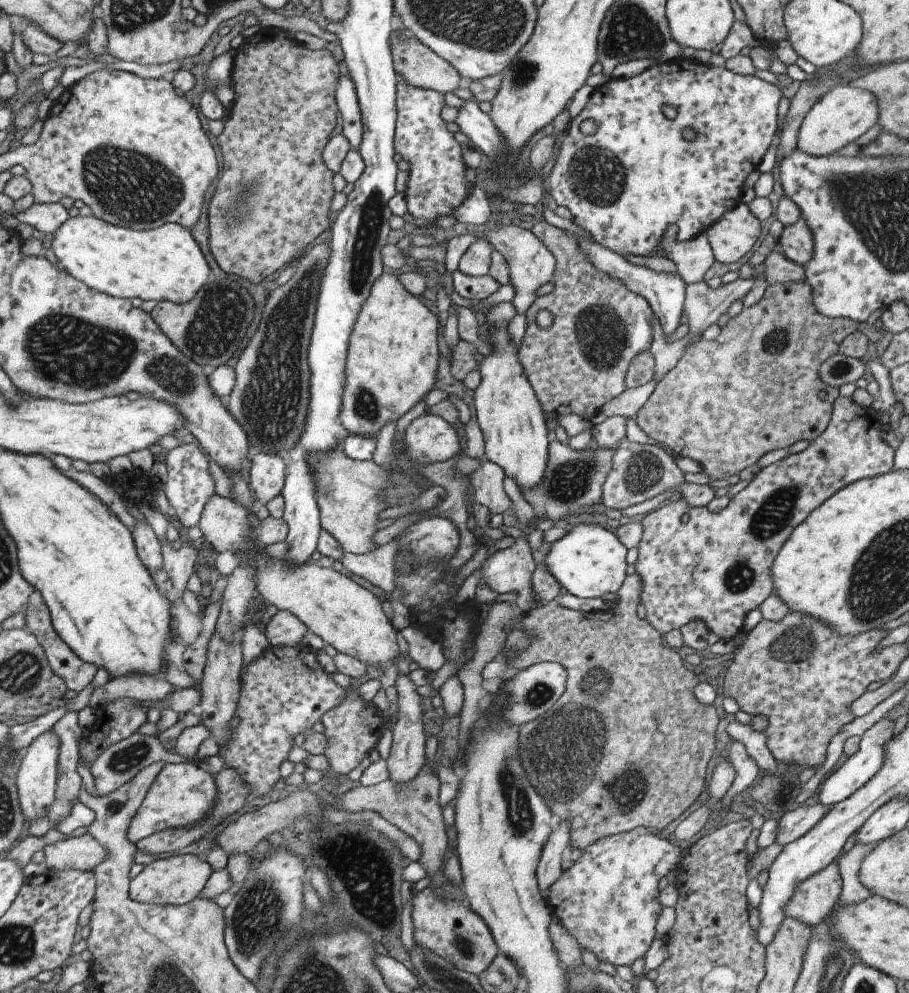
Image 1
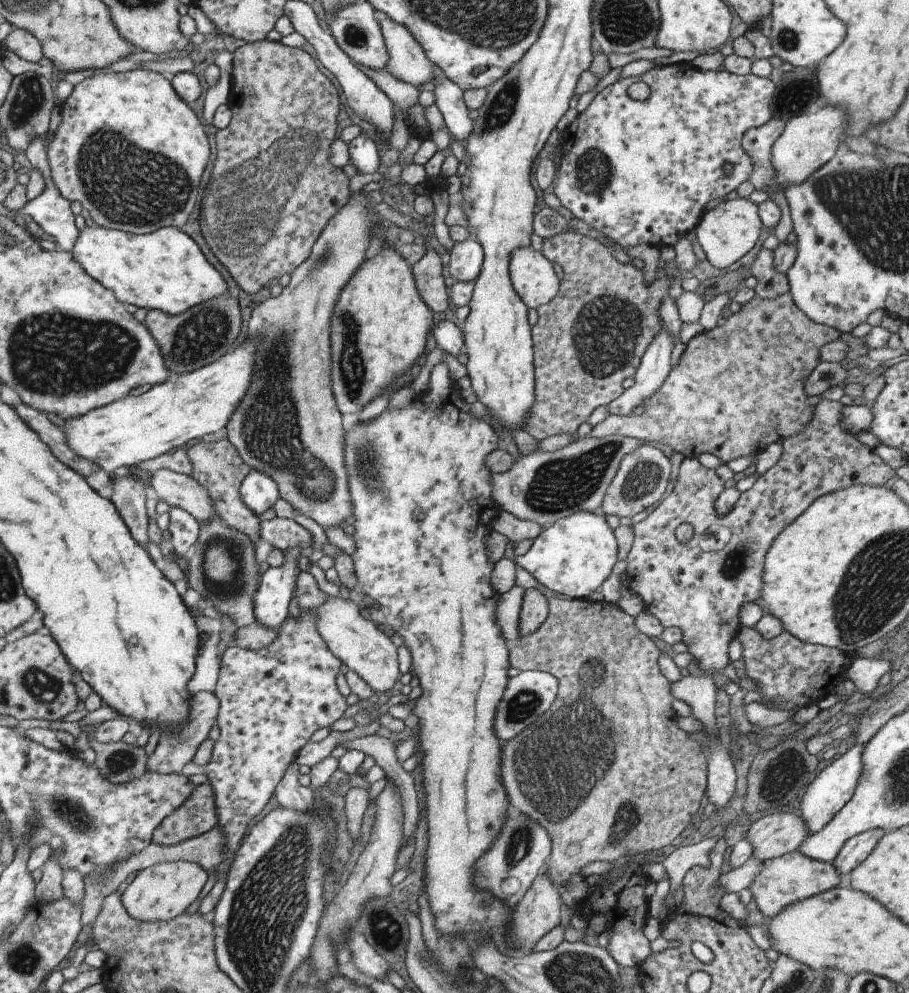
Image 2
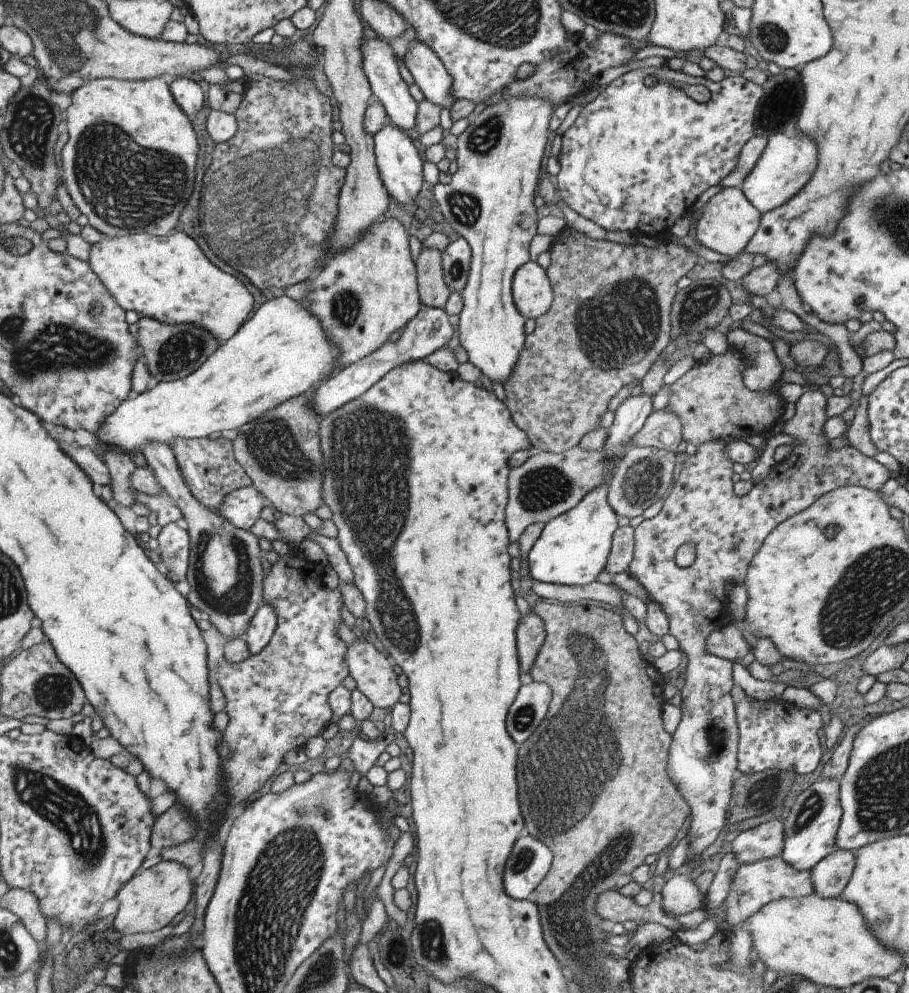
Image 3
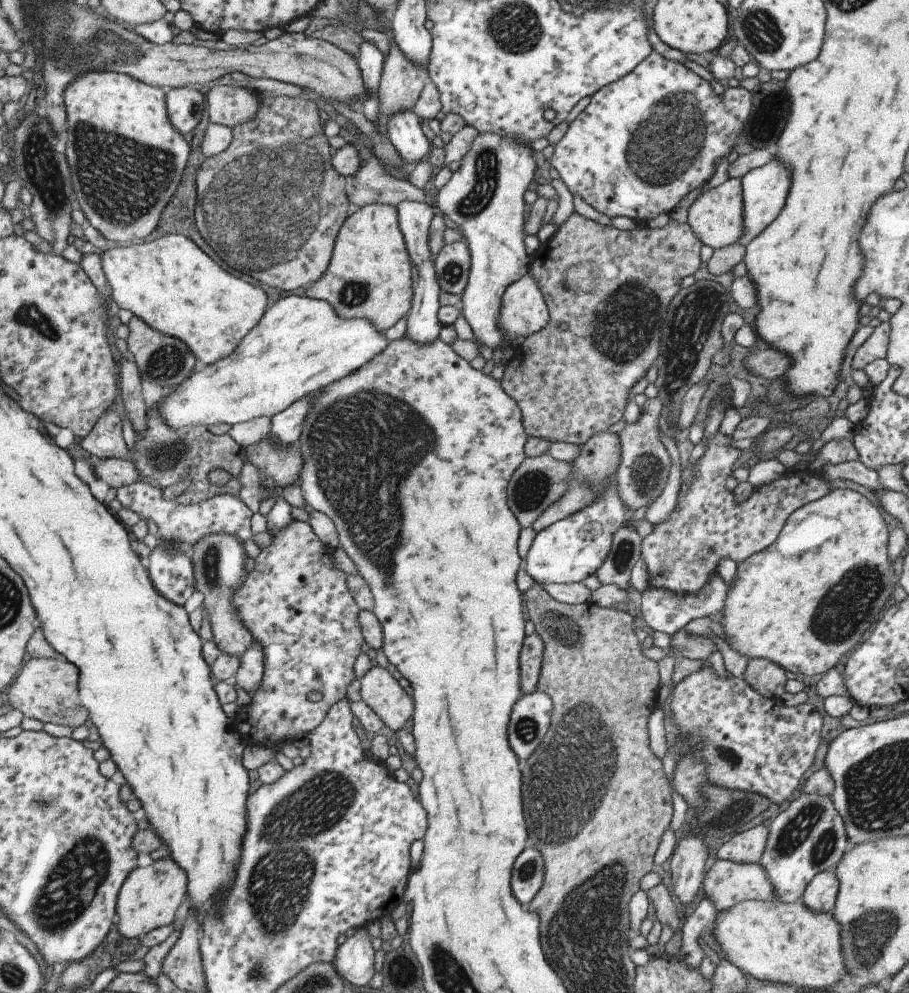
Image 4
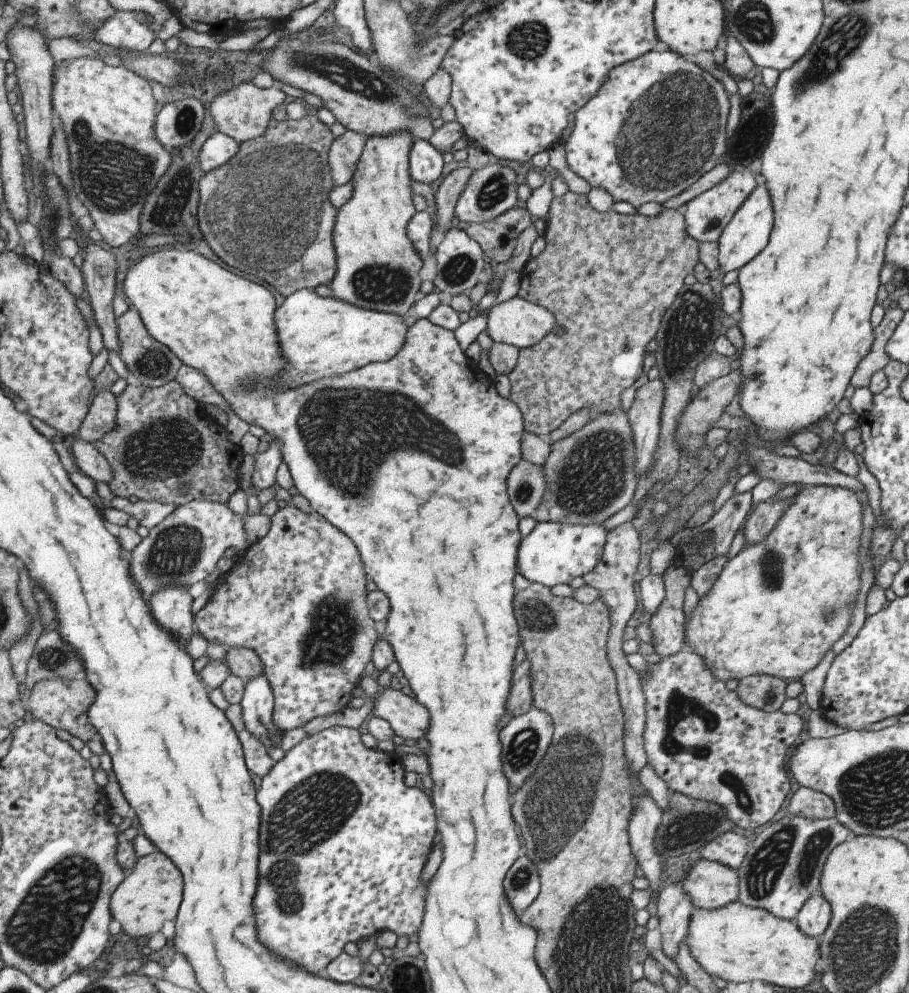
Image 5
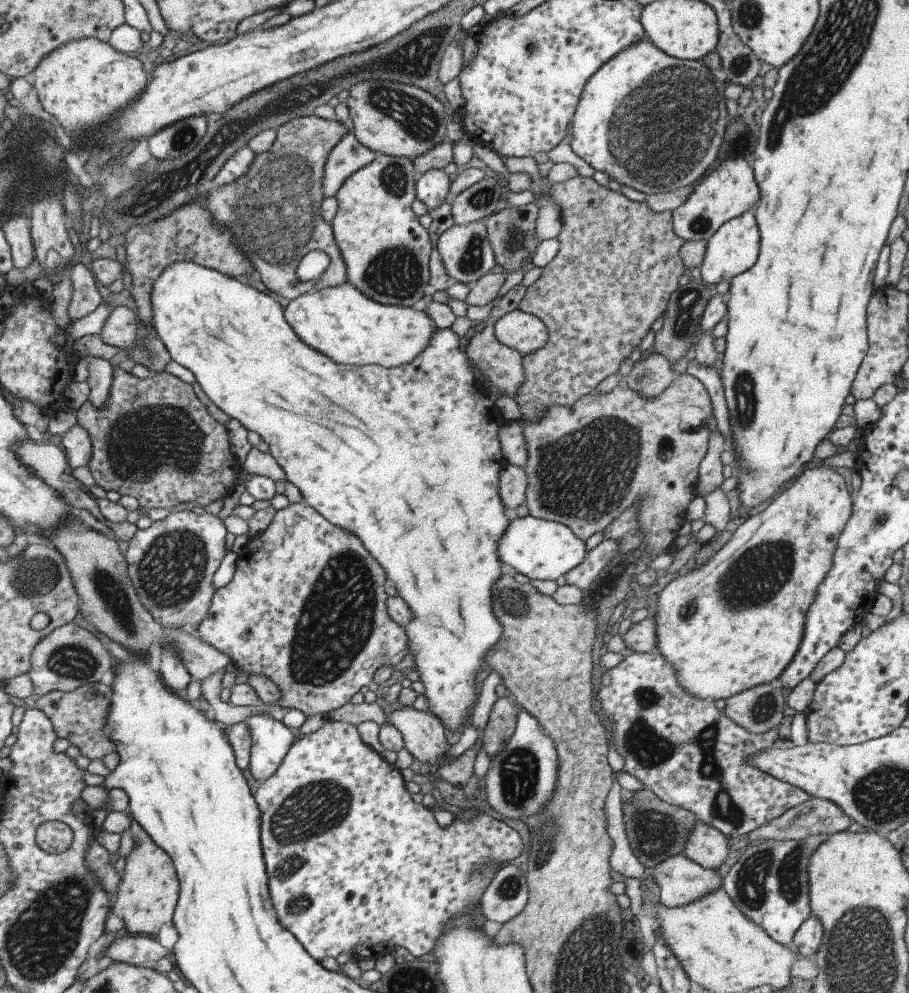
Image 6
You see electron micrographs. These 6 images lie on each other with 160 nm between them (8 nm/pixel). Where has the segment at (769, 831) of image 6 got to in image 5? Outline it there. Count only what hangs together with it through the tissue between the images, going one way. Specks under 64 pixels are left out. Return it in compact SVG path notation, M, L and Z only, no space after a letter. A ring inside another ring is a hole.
M799 787L787 804L786 814L804 819L830 819L835 816L834 802L825 793Z

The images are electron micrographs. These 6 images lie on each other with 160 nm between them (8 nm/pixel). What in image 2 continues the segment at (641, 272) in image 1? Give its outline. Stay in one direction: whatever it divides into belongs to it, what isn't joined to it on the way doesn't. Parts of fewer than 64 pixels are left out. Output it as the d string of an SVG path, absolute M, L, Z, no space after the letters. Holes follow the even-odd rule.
M661 322L661 330L657 332L657 336L653 336L633 374L633 386L606 405L607 414L628 416L635 406L643 404L643 400L649 398L649 394L657 392L659 384L671 371L670 354L675 344L673 336Z

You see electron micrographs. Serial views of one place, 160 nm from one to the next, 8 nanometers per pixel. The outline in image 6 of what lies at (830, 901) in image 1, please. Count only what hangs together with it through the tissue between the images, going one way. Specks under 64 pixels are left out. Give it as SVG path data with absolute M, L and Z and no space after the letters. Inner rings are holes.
M681 853L652 866L652 877L659 888L658 902L666 907L689 904L721 887L717 870L704 869Z

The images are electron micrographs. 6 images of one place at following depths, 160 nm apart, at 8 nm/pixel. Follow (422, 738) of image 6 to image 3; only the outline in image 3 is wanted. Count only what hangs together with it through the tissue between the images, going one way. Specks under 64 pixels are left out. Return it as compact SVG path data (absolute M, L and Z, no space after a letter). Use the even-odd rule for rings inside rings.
M357 639L351 646L346 647L344 654L348 674L353 678L356 689L369 700L373 708L387 708L398 702L400 688L397 685L396 675L391 669L389 658L383 653L378 645L372 645L367 641L361 643Z

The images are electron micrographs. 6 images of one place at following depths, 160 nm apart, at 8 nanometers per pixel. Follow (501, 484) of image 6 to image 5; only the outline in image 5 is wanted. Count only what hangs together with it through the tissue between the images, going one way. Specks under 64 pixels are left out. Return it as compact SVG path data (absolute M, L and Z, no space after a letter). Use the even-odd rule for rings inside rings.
M520 460L506 476L506 493L519 519L532 516L543 491L542 466Z

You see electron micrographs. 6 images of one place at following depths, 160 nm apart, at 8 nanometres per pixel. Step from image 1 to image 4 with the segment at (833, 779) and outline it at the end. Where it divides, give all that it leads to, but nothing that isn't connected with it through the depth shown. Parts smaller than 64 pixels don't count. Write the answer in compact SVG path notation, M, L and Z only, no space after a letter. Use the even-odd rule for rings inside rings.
M802 792L783 812L773 818L766 829L767 838L760 859L756 863L763 869L767 882L770 882L770 888L775 890L772 898L782 903L792 903L801 898L809 881L821 871L833 871L841 855L852 847L846 837L840 813L834 809L830 797L821 795Z

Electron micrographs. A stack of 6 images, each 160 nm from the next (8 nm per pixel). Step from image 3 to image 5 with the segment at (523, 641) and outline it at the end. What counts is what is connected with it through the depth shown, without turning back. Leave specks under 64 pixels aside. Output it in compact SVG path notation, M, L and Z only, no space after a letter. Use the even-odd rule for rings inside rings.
M525 659L511 678L511 690L507 694L507 706L505 706L505 714L509 716L523 714L532 707L528 668L528 661Z

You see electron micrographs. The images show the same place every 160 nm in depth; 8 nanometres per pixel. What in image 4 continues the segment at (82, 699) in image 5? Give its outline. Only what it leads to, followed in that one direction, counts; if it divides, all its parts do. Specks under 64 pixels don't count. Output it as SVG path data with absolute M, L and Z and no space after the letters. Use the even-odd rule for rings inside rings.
M56 658L25 659L23 666L3 695L11 709L19 710L23 716L44 722L81 726L87 720L87 711L78 699L78 676L75 666Z

